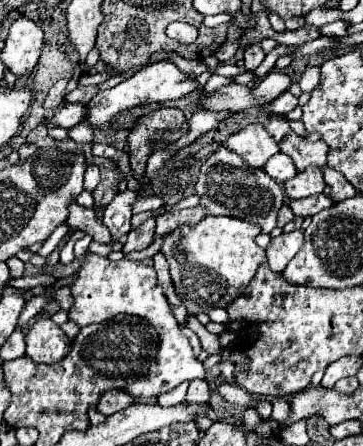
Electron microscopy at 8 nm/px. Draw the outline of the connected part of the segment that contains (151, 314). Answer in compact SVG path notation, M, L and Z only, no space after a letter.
M88 254L86 262L82 264L76 282L70 286L74 296L74 306L70 308L70 318L76 320L80 326L88 326L94 322L104 322L116 314L132 314L146 318L152 326L158 328L160 334L160 350L156 354L156 366L150 366L148 374L134 382L132 386L126 386L126 392L130 392L136 398L150 398L160 396L164 392L170 392L184 380L196 380L206 378L206 368L202 362L196 360L192 354L192 346L188 338L182 334L182 328L178 326L168 300L164 296L162 286L156 282L156 272L152 266L144 266L142 262L132 260L118 260L112 262L108 258Z

